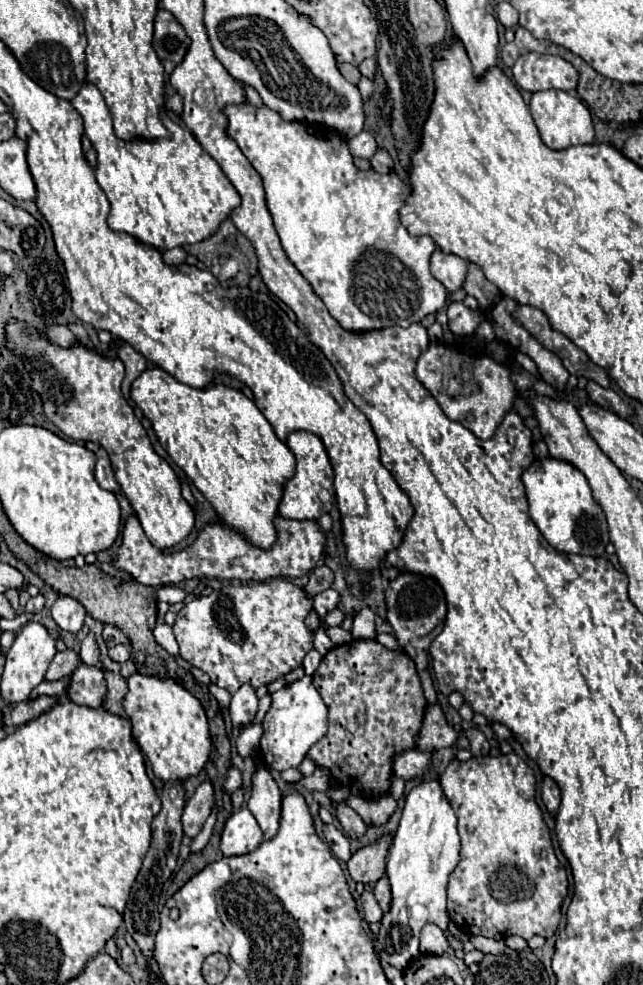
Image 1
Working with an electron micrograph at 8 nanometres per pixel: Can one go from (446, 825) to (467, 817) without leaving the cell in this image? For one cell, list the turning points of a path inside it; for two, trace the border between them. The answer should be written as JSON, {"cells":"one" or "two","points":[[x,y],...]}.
{"cells":"two","points":[[439,780],[442,790],[456,815],[457,829],[461,842],[459,864],[450,874],[447,885],[447,905]]}

